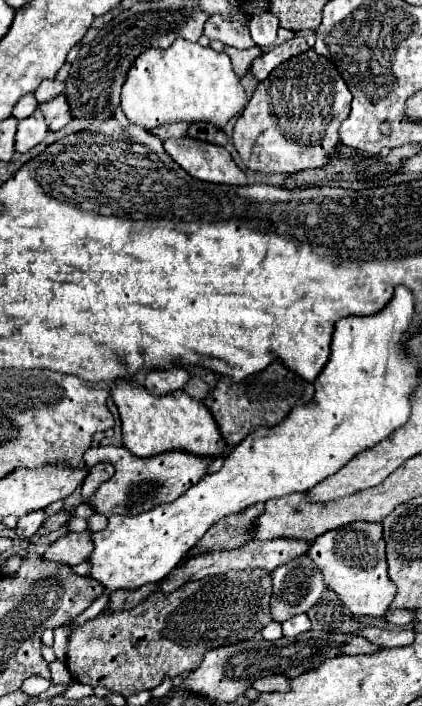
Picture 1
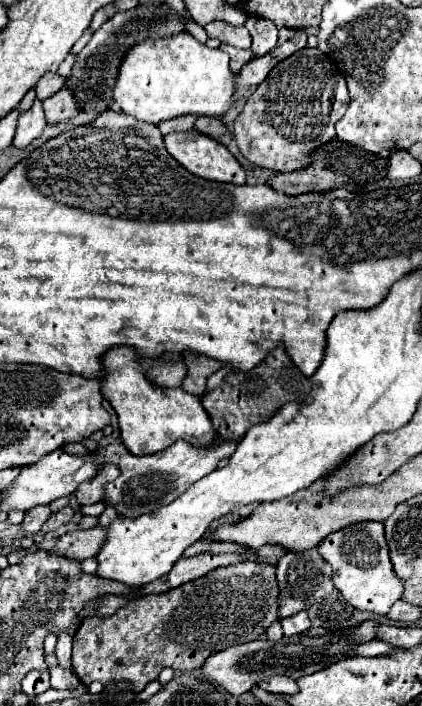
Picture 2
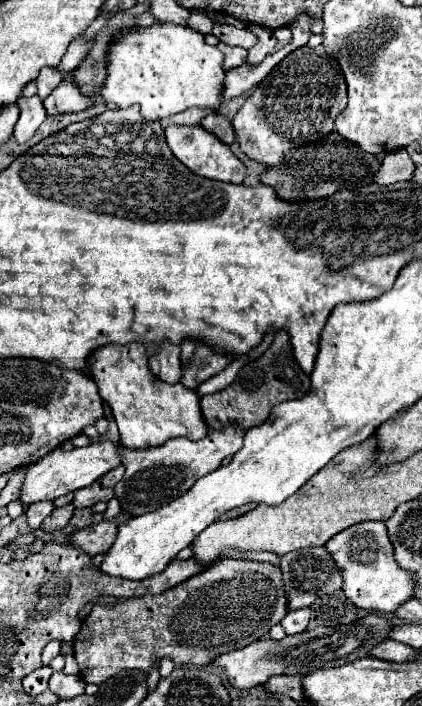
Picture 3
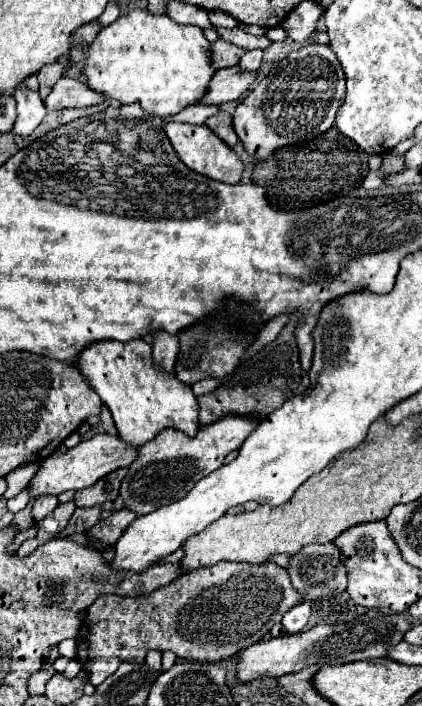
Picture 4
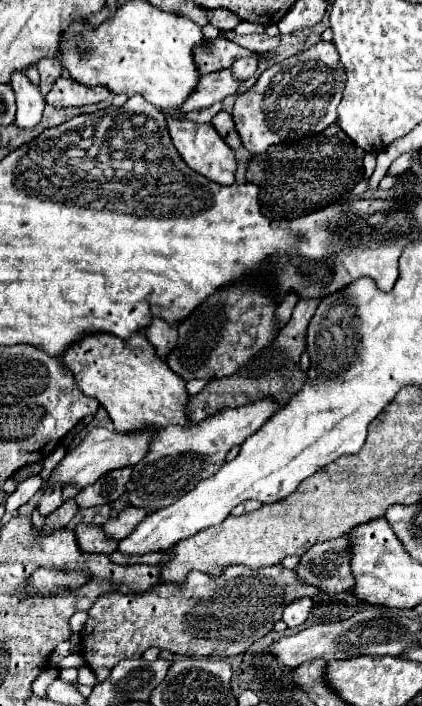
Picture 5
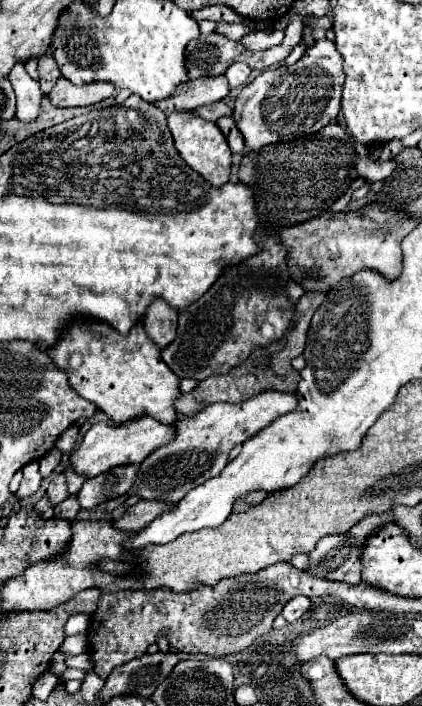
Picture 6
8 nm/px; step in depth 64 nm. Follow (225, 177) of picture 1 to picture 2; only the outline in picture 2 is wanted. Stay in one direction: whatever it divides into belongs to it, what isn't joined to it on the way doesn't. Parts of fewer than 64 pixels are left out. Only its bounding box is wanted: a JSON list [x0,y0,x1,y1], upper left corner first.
[164,130,246,184]

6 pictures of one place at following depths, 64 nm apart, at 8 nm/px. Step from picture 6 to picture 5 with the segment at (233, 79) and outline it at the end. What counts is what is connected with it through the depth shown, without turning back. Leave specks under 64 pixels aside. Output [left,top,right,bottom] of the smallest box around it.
[232,56,258,80]

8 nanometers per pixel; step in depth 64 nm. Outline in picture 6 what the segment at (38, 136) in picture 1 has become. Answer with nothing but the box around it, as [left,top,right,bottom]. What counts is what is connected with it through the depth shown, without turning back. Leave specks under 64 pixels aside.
[8,64,42,122]

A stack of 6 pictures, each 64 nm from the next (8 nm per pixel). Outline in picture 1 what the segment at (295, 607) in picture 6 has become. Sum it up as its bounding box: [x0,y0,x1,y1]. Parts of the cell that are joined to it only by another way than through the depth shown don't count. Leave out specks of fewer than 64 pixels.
[282,614,310,636]

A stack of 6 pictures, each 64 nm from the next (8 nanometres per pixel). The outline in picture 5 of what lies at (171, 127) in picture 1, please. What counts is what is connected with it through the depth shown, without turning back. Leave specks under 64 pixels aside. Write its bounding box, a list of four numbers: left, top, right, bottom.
[180,104,222,124]

